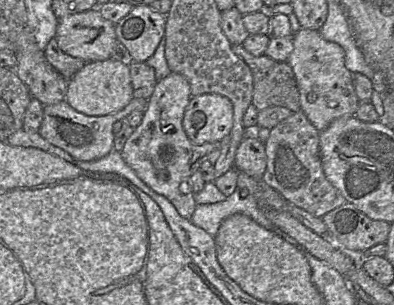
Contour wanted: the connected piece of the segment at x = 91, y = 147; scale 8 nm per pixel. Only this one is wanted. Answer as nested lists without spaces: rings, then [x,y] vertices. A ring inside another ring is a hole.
[[[133,98],[124,108],[115,113],[104,116],[88,116],[75,110],[63,100],[43,107],[43,120],[38,132],[49,143],[70,154],[74,161],[97,160],[113,150],[114,123],[126,118],[133,111],[144,112],[147,101],[141,98]]]

